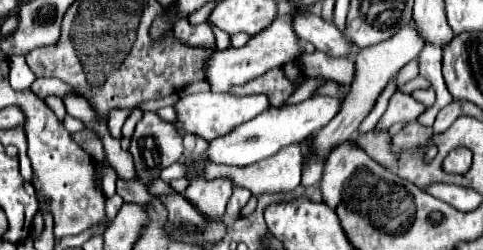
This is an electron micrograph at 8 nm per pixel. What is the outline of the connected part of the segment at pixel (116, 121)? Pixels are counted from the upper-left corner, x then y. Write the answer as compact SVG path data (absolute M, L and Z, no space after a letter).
M113 109L113 113L109 113L107 125L109 125L109 131L113 137L121 137L121 127L123 127L123 123L131 111L133 109Z

